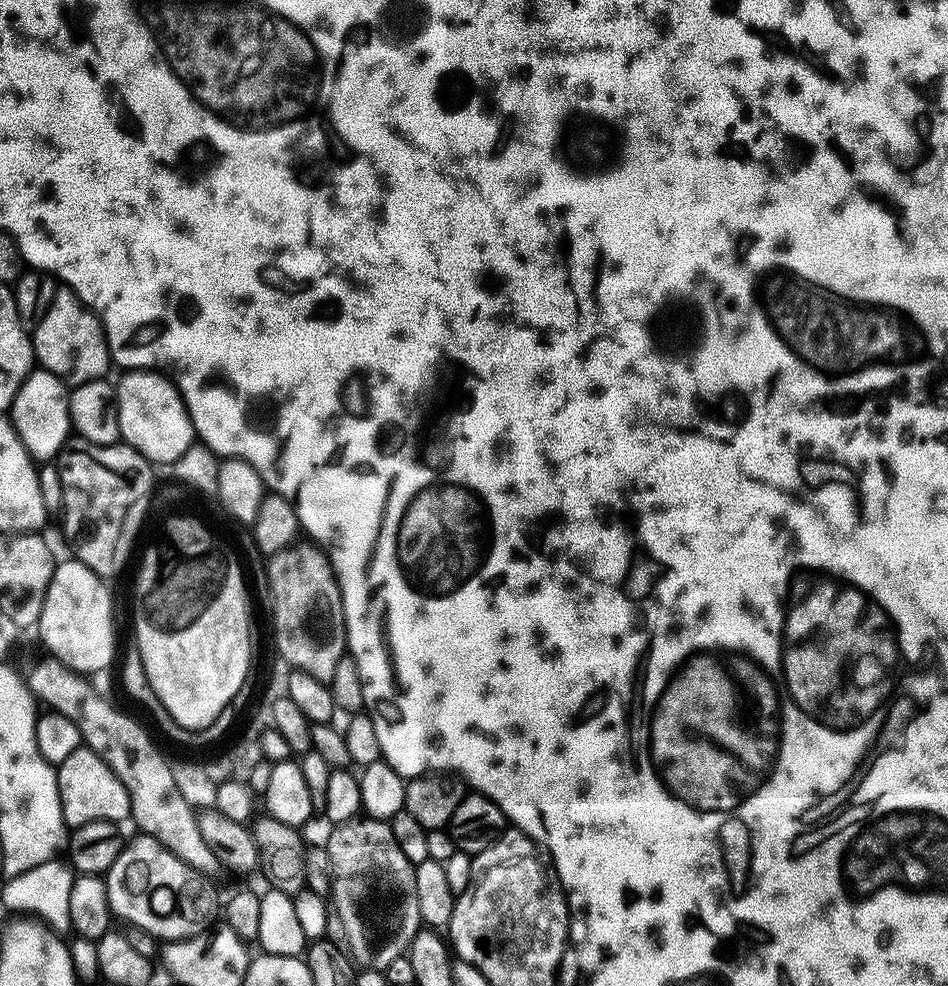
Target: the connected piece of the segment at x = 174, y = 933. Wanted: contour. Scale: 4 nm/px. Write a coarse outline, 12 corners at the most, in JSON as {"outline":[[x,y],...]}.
{"outline":[[153,836],[106,873],[119,919],[157,941],[213,927],[222,896]]}

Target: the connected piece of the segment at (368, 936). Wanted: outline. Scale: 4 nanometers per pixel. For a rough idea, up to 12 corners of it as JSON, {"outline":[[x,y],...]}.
{"outline":[[357,818],[326,841],[330,904],[361,969],[422,928],[416,865],[391,823]]}

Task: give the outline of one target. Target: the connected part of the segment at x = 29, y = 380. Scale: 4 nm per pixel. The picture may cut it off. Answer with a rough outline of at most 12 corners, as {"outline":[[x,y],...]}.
{"outline":[[29,372],[10,409],[28,453],[51,461],[70,439],[69,385]]}

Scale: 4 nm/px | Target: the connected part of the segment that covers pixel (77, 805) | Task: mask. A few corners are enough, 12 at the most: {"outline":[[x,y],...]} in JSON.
{"outline":[[98,754],[56,768],[64,823],[127,821],[126,786]]}

